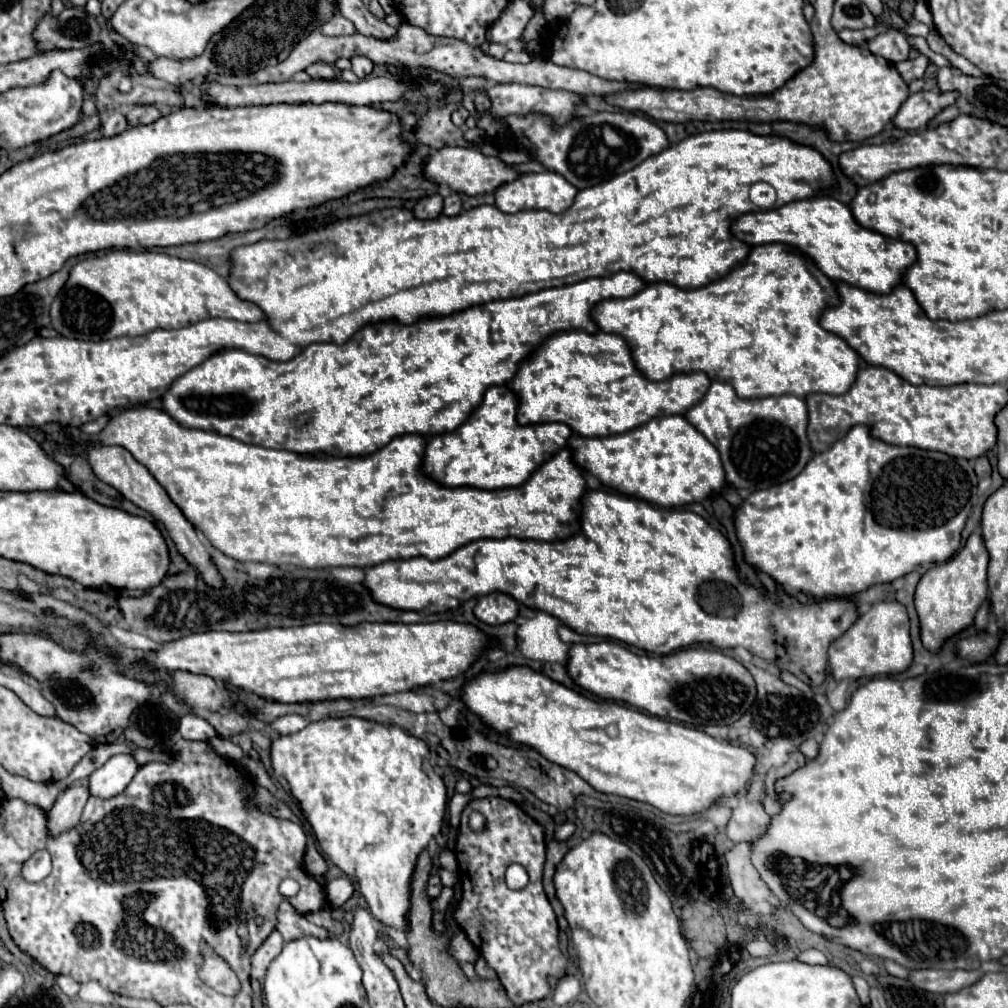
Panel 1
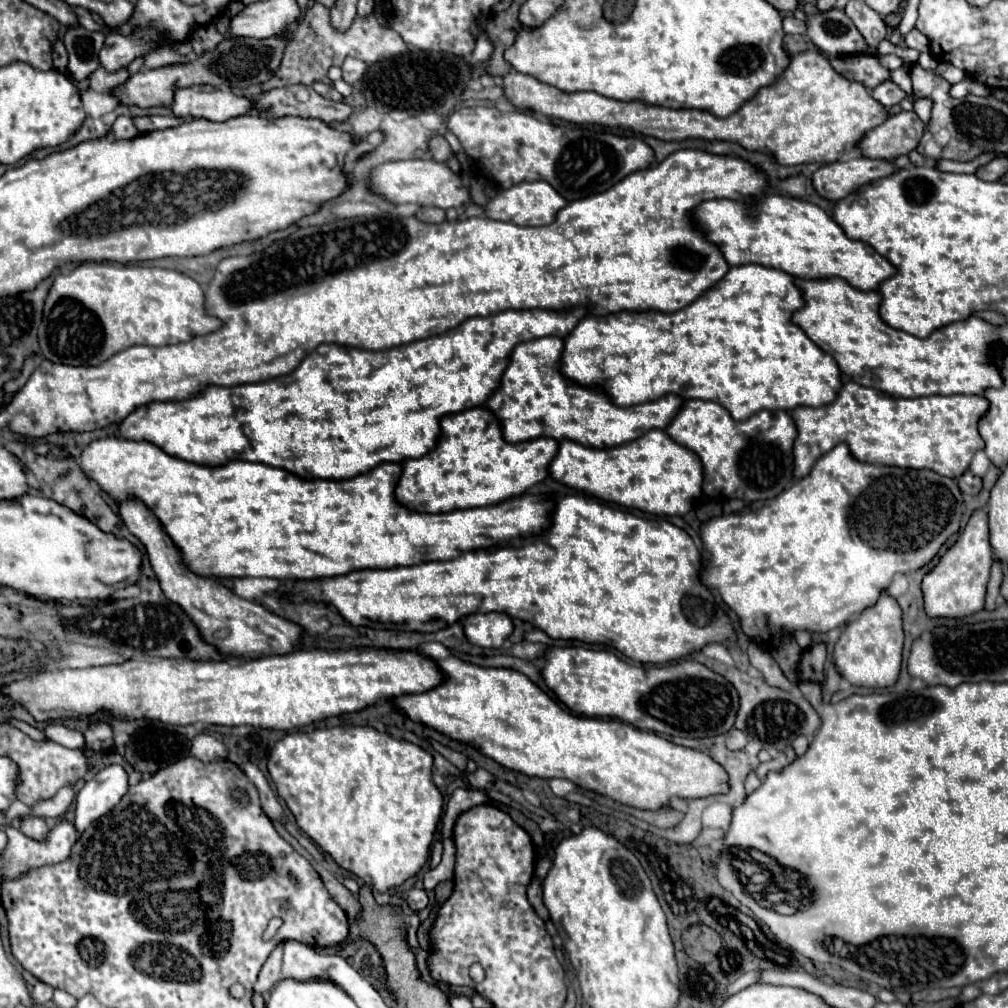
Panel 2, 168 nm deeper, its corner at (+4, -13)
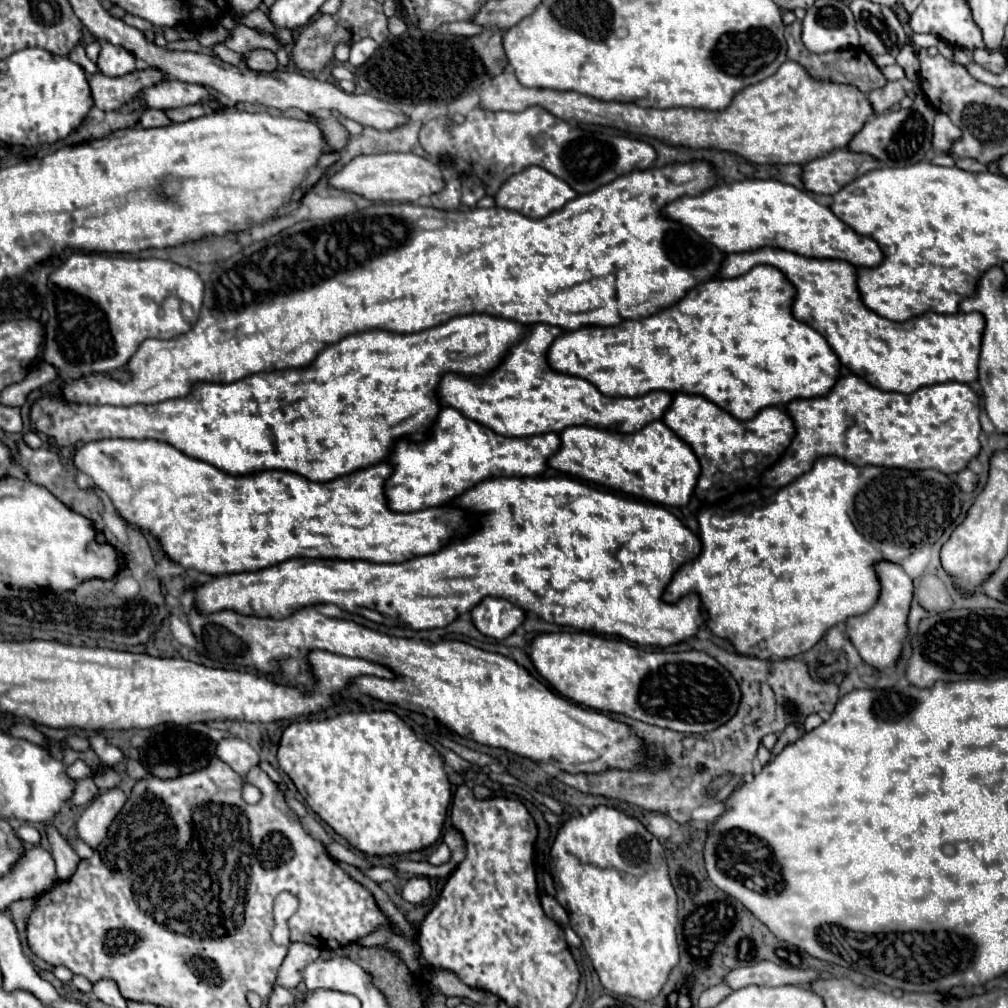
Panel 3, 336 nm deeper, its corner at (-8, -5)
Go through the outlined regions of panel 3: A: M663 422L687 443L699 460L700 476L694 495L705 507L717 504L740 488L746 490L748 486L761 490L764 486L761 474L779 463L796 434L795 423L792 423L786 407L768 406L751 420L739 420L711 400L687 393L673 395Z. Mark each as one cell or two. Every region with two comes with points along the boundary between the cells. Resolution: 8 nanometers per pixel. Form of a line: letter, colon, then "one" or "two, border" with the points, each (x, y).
A: one

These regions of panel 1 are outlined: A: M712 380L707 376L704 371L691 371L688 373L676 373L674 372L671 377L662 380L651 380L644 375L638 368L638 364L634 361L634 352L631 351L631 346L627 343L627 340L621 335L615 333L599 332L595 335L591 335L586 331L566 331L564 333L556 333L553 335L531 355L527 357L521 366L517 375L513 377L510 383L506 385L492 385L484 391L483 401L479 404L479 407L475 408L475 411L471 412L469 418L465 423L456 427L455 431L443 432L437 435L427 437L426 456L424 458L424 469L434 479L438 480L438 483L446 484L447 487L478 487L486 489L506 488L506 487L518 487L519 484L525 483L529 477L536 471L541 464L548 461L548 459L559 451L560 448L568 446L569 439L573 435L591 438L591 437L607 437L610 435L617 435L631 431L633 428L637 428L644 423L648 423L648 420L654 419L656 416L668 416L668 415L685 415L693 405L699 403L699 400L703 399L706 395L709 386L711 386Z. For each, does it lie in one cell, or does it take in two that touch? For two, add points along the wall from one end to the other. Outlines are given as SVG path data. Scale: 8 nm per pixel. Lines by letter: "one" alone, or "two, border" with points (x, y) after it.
A: two, border (506, 385), (518, 396), (516, 419), (521, 424), (549, 421), (564, 422), (573, 434)

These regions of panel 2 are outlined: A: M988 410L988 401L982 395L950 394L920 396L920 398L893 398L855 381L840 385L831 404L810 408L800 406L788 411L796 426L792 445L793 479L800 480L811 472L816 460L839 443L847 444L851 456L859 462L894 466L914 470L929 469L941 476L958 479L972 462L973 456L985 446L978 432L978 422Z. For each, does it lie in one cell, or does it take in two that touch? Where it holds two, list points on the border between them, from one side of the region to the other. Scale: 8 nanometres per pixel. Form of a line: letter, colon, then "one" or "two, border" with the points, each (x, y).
A: one

